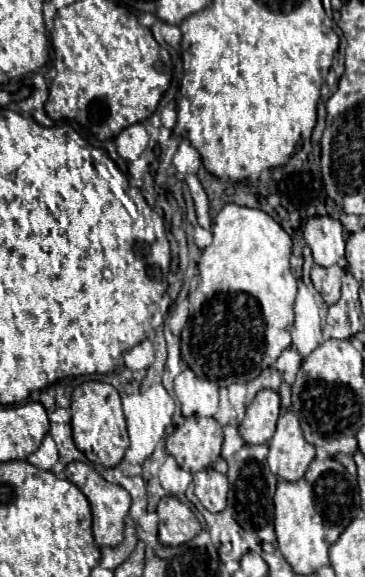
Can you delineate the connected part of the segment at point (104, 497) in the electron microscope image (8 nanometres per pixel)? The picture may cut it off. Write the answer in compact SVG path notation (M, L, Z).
M70 462L64 470L64 476L72 484L76 484L90 502L92 530L94 530L94 540L98 542L98 546L118 546L124 538L122 532L124 532L124 518L130 508L130 494L122 486L106 482L90 464L84 464L84 462Z

